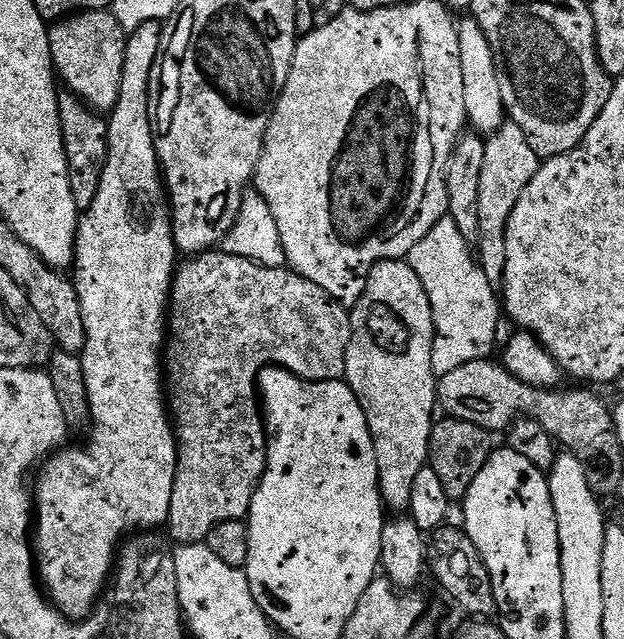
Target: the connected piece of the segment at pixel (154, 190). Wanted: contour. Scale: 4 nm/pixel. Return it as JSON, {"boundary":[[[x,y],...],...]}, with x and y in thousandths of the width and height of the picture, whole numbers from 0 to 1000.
{"boundary":[[[248,33],[234,36],[228,42],[221,42],[212,52],[205,53],[205,66],[202,67],[202,99],[196,99],[196,142],[189,142],[189,161],[179,171],[176,182],[171,185],[173,192],[173,254],[170,261],[160,269],[160,285],[157,286],[157,299],[151,305],[151,318],[144,318],[144,324],[133,329],[128,341],[128,354],[122,358],[122,405],[119,410],[119,444],[125,455],[125,468],[128,469],[128,479],[131,480],[131,499],[135,501],[135,510],[138,512],[138,537],[135,538],[135,551],[128,559],[131,568],[131,581],[138,590],[138,612],[141,613],[141,623],[144,624],[144,643],[147,645],[147,656],[144,660],[144,676],[139,679],[141,692],[136,693],[130,703],[109,703],[111,700],[98,701],[95,706],[83,710],[75,721],[69,723],[67,732],[63,736],[64,748],[56,748],[54,753],[54,878],[61,886],[61,903],[67,911],[69,920],[74,923],[74,933],[79,941],[88,947],[90,955],[96,961],[112,972],[131,972],[149,964],[151,955],[147,953],[154,947],[154,939],[167,928],[167,920],[175,920],[176,905],[183,897],[183,886],[186,873],[189,870],[189,861],[200,845],[202,836],[199,833],[204,828],[210,831],[250,831],[258,826],[268,817],[269,808],[272,806],[272,781],[279,775],[279,750],[282,748],[282,704],[285,701],[282,695],[282,679],[279,676],[277,660],[272,657],[272,640],[266,632],[266,609],[260,601],[260,554],[266,546],[266,498],[272,482],[272,466],[276,462],[276,437],[282,432],[282,423],[285,419],[285,391],[279,374],[276,372],[276,329],[272,326],[272,310],[266,300],[266,291],[260,282],[260,266],[256,263],[256,250],[250,241],[250,225],[247,224],[247,211],[244,210],[244,172],[247,169],[244,156],[240,155],[240,124],[244,122],[244,113],[250,103],[250,94],[256,91],[256,78],[266,63],[264,53],[256,52],[258,41]]]}

